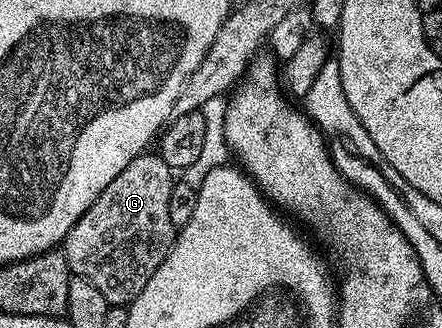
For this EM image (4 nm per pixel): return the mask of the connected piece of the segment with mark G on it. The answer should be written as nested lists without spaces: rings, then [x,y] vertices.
[[[142,153],[136,155],[131,161],[131,165],[127,165],[127,169],[123,169],[123,173],[119,173],[119,177],[115,177],[115,181],[111,181],[111,185],[107,185],[107,189],[103,189],[103,193],[99,193],[99,197],[93,202],[91,209],[87,209],[87,213],[83,213],[83,217],[79,217],[79,221],[75,221],[71,233],[67,233],[63,244],[65,260],[67,261],[70,272],[78,279],[91,281],[91,285],[95,285],[95,289],[99,289],[99,293],[103,293],[103,297],[111,305],[128,305],[133,302],[135,297],[139,297],[139,293],[143,293],[143,285],[147,285],[147,281],[151,281],[151,273],[155,273],[155,269],[159,269],[159,265],[163,265],[167,253],[173,247],[175,228],[170,218],[170,198],[175,182],[175,172],[173,168],[168,167],[161,160],[160,154],[149,154]]]

